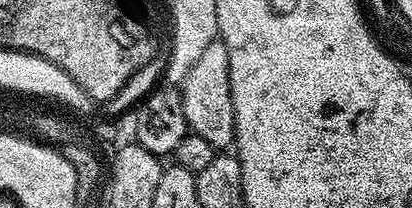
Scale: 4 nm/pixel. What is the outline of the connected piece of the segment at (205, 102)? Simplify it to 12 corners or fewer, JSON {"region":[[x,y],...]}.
{"region":[[206,45],[178,90],[189,132],[236,138],[226,45]]}

